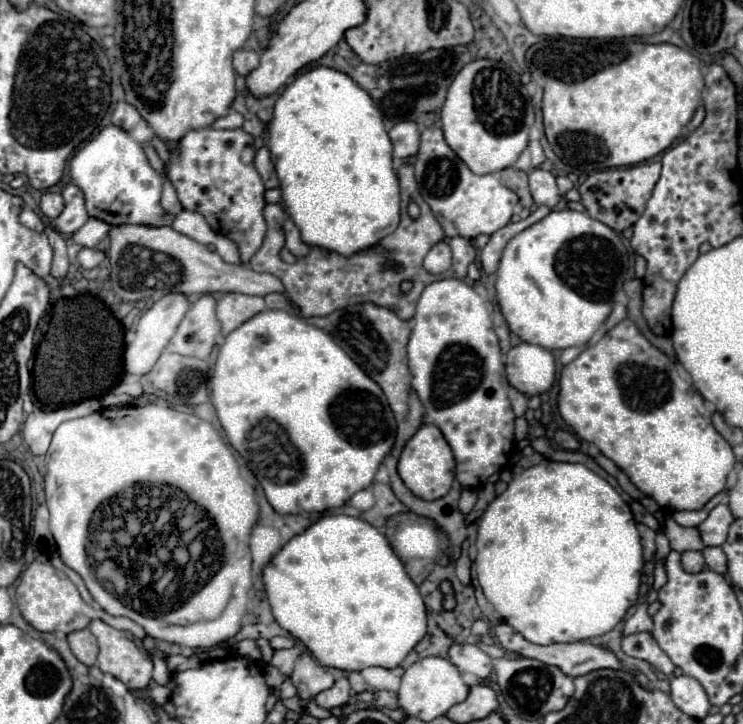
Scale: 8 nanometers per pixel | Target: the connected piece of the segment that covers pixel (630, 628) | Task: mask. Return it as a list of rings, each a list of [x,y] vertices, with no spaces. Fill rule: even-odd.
[[[642,604],[642,606],[636,610],[636,614],[634,614],[630,620],[624,622],[624,630],[622,630],[624,636],[636,634],[636,632],[652,632],[652,618],[648,616],[646,608],[648,608],[648,604]]]

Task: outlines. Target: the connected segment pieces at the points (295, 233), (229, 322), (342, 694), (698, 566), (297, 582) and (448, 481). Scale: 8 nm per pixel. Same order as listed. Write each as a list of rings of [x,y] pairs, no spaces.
[[[288,226],[286,228],[286,248],[296,256],[296,258],[302,258],[310,252],[310,246],[302,242],[300,238],[300,230],[296,226]]]
[[[236,292],[224,294],[224,298],[216,304],[216,316],[222,324],[222,334],[232,332],[242,322],[246,322],[262,310],[266,310],[266,302],[262,296],[248,296]]]
[[[338,678],[336,684],[324,692],[320,692],[314,702],[322,708],[334,708],[334,706],[344,706],[350,700],[350,684],[346,678]]]
[[[684,552],[682,554],[682,568],[686,572],[700,572],[700,570],[704,570],[702,552]]]
[[[322,516],[302,534],[290,538],[266,564],[262,580],[276,622],[302,640],[312,656],[328,668],[348,672],[368,666],[396,668],[426,634],[426,606],[418,586],[408,578],[388,540],[372,524],[354,516]]]
[[[434,424],[420,426],[420,430],[406,442],[398,460],[398,474],[410,492],[422,500],[438,500],[448,494],[454,482],[454,456],[442,432]]]

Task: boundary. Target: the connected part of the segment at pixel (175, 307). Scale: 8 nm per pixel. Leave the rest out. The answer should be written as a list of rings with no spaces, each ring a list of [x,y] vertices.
[[[168,294],[168,296],[160,298],[158,302],[154,302],[154,306],[142,314],[142,318],[138,322],[138,328],[136,328],[136,338],[124,352],[124,370],[128,374],[144,376],[144,374],[148,374],[152,370],[152,366],[160,358],[164,346],[176,334],[176,328],[178,328],[180,320],[184,318],[184,312],[188,312],[188,308],[190,308],[190,304],[188,304],[186,296]]]

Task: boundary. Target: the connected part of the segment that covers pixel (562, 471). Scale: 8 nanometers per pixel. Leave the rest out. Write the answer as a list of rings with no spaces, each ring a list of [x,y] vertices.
[[[546,460],[542,464],[530,466],[522,474],[518,474],[508,488],[496,496],[486,512],[480,518],[478,524],[478,536],[476,536],[476,572],[478,572],[478,584],[488,598],[488,602],[496,608],[496,612],[502,616],[506,624],[516,628],[526,640],[536,644],[548,645],[552,642],[578,642],[588,640],[592,636],[602,636],[610,632],[626,614],[626,610],[636,602],[640,580],[642,580],[642,546],[640,546],[640,534],[636,530],[636,520],[630,512],[630,506],[620,498],[620,494],[598,474],[588,470],[584,464],[568,464],[568,462],[552,462]]]

